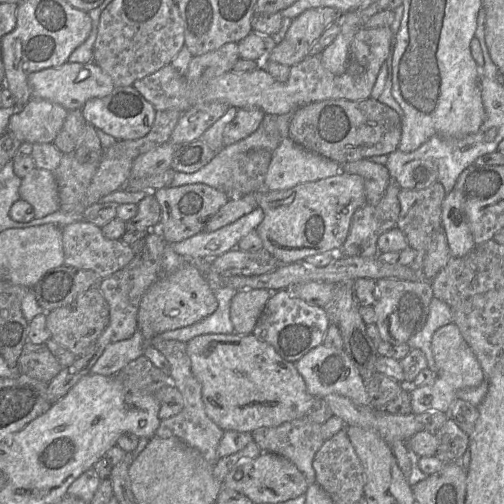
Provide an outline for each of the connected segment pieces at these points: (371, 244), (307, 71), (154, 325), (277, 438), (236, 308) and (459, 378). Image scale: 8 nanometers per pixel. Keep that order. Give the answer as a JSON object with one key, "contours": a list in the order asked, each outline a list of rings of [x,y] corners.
{"contours":[[[[391,180],[378,204],[370,205],[365,202],[355,211],[348,236],[336,251],[338,257],[378,255],[379,236],[396,226],[400,213],[400,190],[395,180]]],[[[391,27],[361,28],[349,47],[347,67],[343,74],[328,71],[320,56],[308,56],[291,66],[289,78],[282,83],[275,80],[261,65],[246,72],[226,72],[206,83],[190,83],[185,75],[179,75],[171,64],[136,80],[133,87],[150,102],[156,111],[177,110],[181,113],[196,105],[223,102],[236,108],[258,108],[266,115],[278,116],[298,107],[327,99],[365,100],[372,89],[382,65],[390,55]]],[[[209,261],[185,263],[171,274],[163,274],[146,291],[139,305],[138,329],[146,341],[165,331],[190,326],[211,315],[218,307],[213,286],[205,277]]],[[[303,416],[276,427],[256,429],[251,434],[262,452],[287,458],[303,473],[309,484],[316,483],[312,463],[325,441],[321,424]]],[[[268,289],[239,290],[231,300],[230,319],[237,334],[251,334],[272,295]]],[[[450,323],[437,329],[432,338],[432,352],[438,372],[432,384],[412,387],[407,385],[412,413],[423,414],[427,411],[449,412],[449,408],[457,398],[457,392],[466,388],[478,387],[484,381],[481,366],[469,347],[457,325]]]]}

